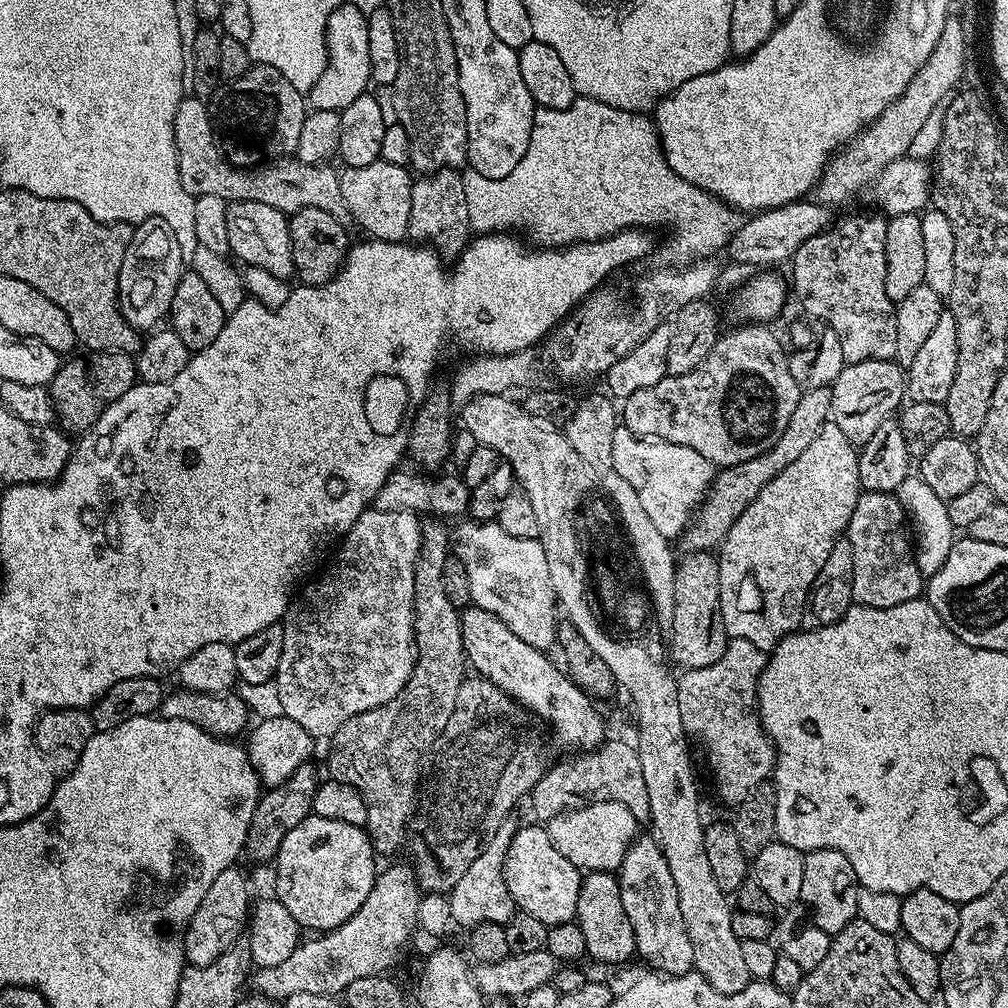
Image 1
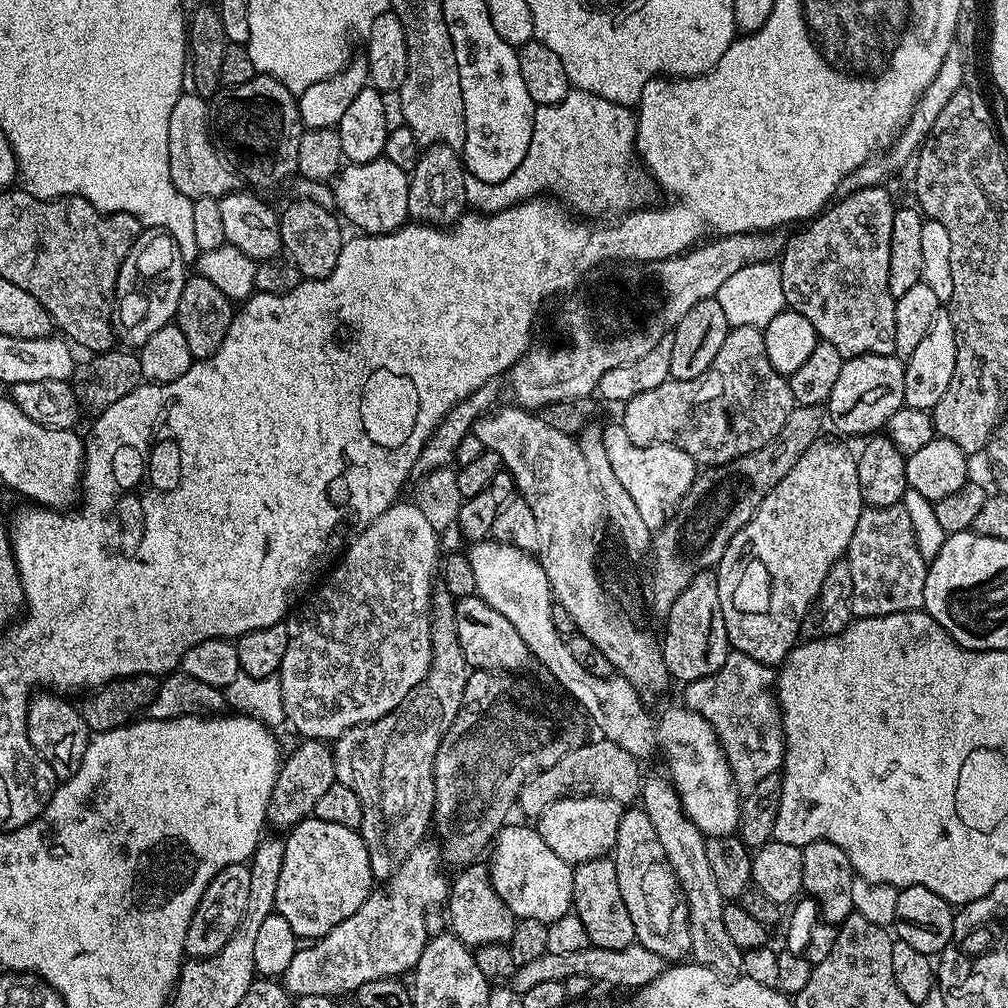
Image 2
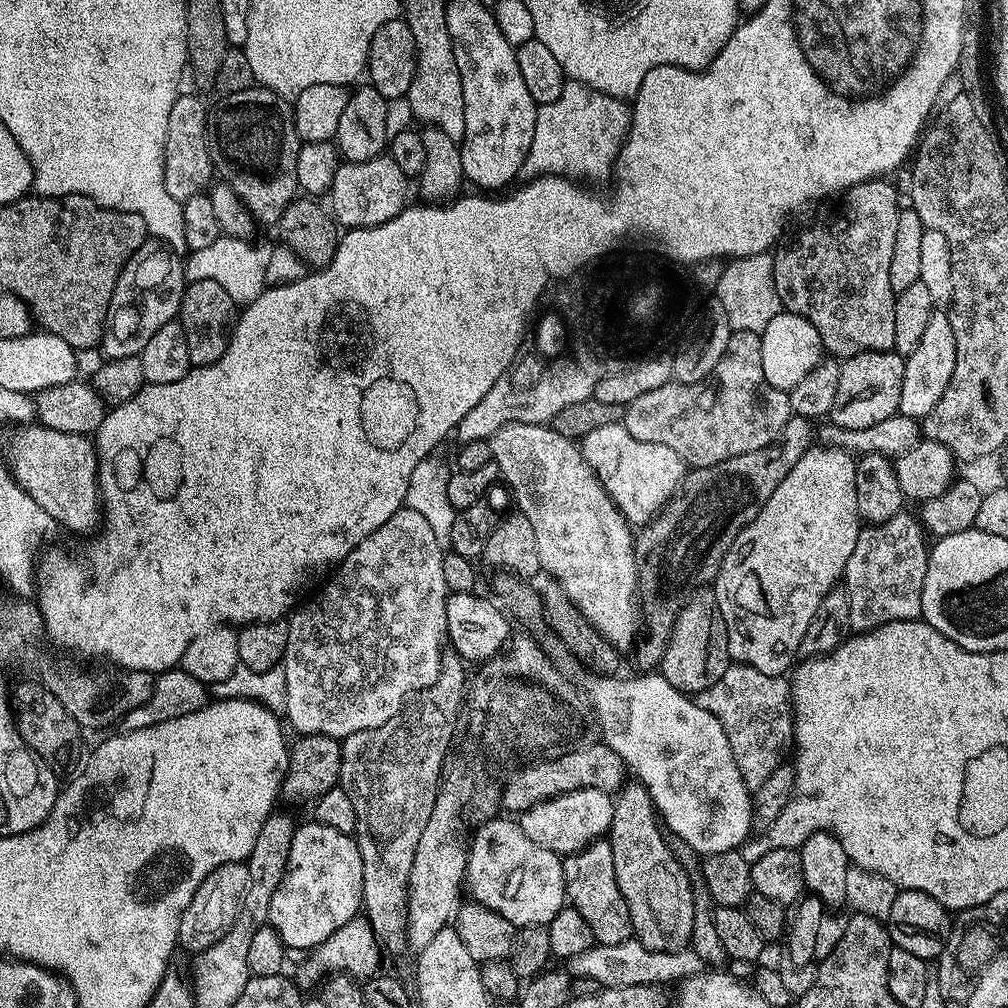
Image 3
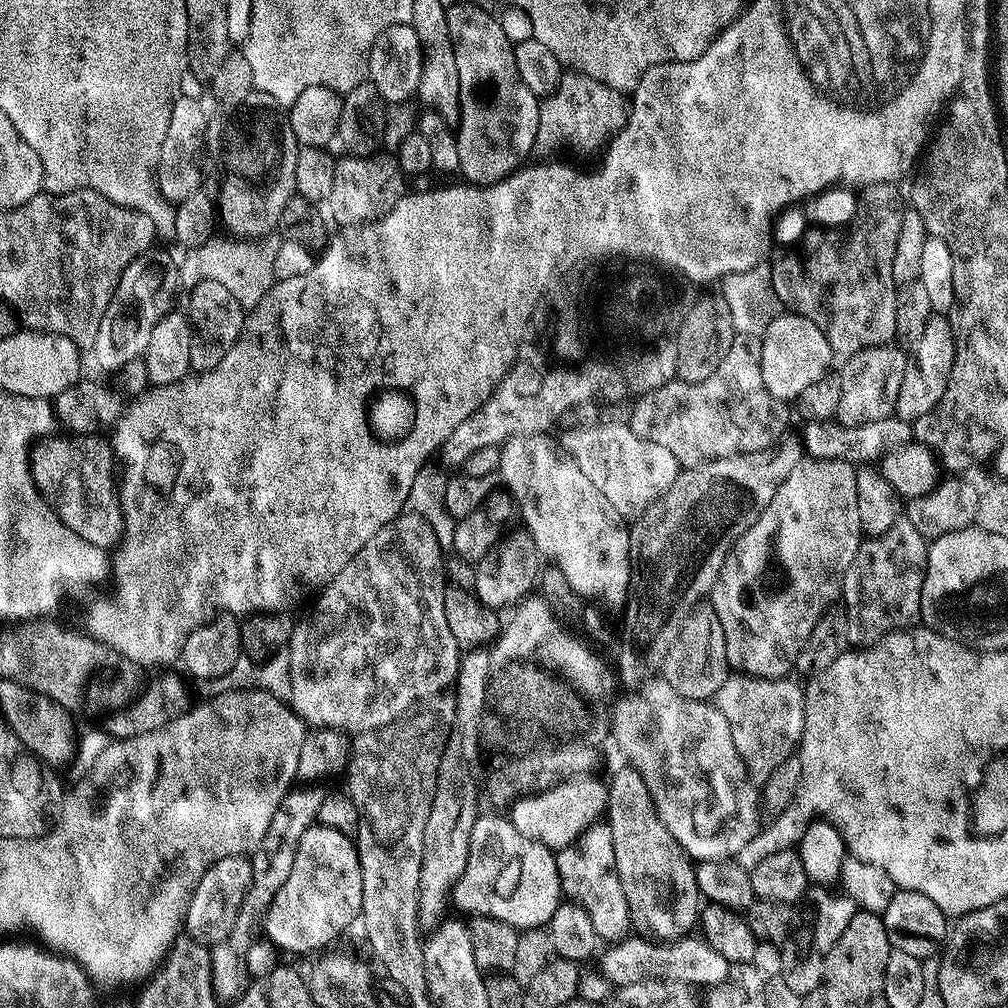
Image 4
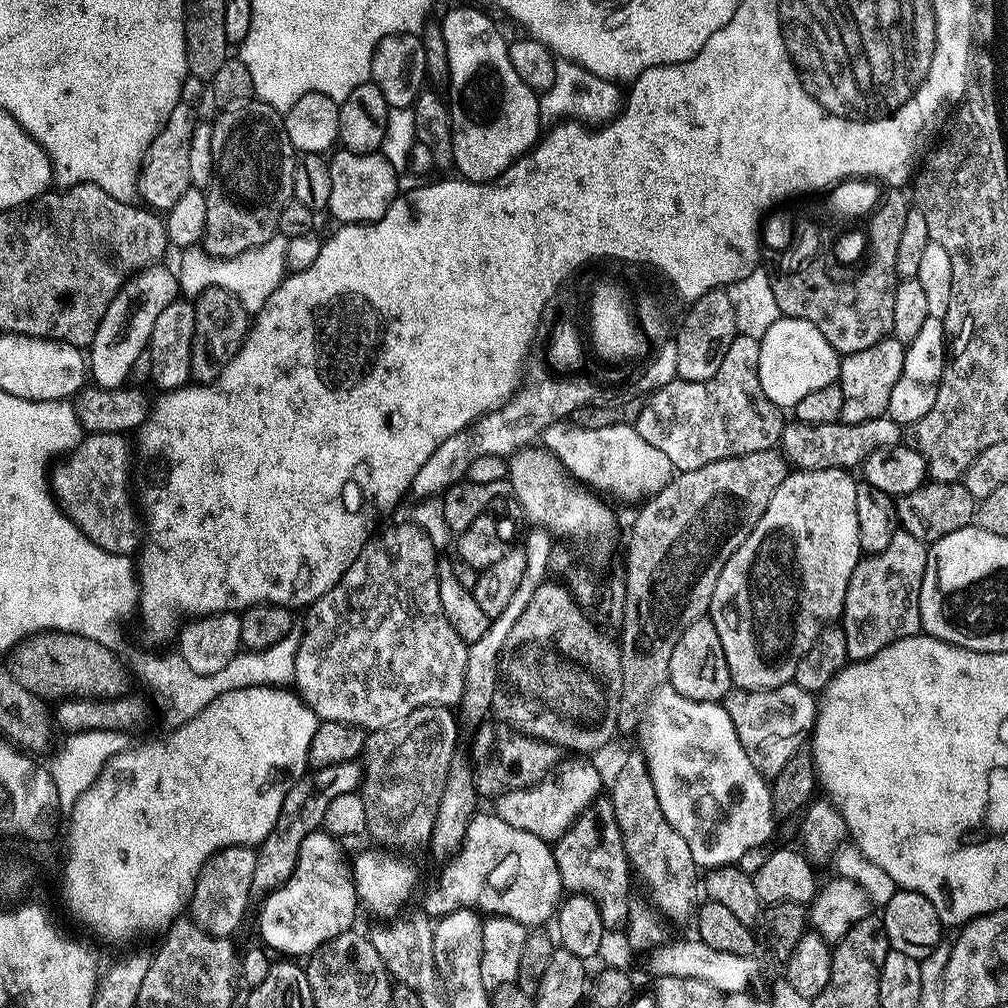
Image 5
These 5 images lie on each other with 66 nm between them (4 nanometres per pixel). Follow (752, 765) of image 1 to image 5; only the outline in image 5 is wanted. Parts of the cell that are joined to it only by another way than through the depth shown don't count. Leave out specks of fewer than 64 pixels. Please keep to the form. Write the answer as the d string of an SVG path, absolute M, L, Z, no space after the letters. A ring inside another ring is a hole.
M794 682L765 692L744 692L733 687L722 703L726 714L730 714L730 722L734 722L734 730L738 730L742 750L750 754L750 762L754 762L766 778L782 774L782 766L786 766L786 762L790 762L790 758L805 747L816 726L817 697Z

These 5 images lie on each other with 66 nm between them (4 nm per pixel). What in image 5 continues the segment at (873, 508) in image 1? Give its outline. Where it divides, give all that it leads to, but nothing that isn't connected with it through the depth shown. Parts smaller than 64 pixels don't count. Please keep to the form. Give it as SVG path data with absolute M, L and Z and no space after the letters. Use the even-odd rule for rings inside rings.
M898 530L886 550L867 555L856 563L854 574L850 574L842 617L849 661L868 661L894 642L921 631L920 591L928 549L929 545L914 538L914 534Z

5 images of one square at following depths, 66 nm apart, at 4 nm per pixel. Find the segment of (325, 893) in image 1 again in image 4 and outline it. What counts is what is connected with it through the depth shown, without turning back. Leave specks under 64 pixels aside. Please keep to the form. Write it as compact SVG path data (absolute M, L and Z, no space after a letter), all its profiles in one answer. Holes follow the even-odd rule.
M313 826L298 842L290 878L286 878L282 890L274 894L268 913L264 915L262 932L277 949L319 953L335 945L332 943L355 920L357 923L361 906L362 872L357 845L338 830Z

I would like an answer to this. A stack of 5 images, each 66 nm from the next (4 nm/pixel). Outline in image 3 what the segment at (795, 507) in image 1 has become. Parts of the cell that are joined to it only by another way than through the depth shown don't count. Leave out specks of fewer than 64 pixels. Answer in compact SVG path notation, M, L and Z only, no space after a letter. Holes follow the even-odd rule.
M813 446L808 448L806 454L802 454L802 458L798 458L794 470L790 470L790 474L786 474L786 478L782 478L782 482L778 482L778 490L774 490L774 494L770 494L766 506L762 506L760 513L740 531L738 538L734 538L726 558L720 564L720 572L714 581L718 610L722 610L722 618L726 622L729 657L737 664L749 664L754 670L762 670L762 674L784 676L793 667L794 661L800 652L802 638L806 638L806 630L812 625L812 619L818 614L818 606L822 606L822 598L829 590L837 587L838 581L844 575L846 562L850 562L850 554L854 554L854 546L858 542L862 521L858 514L856 460L853 453L845 449L835 446L823 447Z

